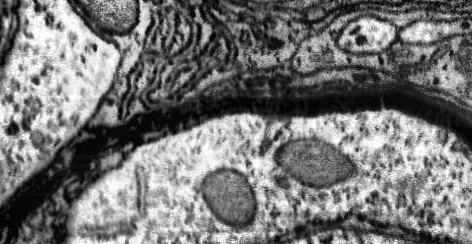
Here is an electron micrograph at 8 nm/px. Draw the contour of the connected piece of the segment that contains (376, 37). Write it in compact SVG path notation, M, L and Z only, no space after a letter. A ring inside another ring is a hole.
M359 17L343 27L337 45L347 53L381 53L397 41L397 27L379 17Z

